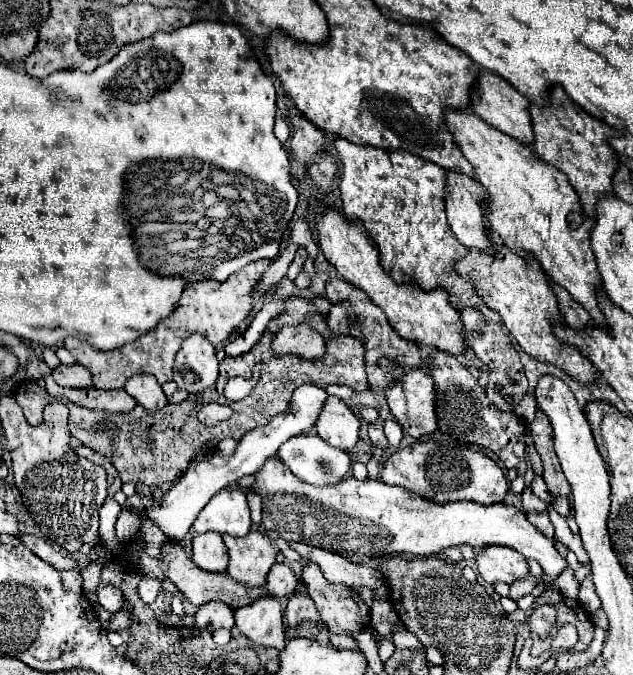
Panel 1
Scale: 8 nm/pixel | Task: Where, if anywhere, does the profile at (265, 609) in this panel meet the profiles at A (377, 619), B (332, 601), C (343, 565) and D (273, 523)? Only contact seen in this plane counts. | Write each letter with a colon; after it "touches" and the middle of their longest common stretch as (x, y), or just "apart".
A: apart
B: apart
C: apart
D: apart

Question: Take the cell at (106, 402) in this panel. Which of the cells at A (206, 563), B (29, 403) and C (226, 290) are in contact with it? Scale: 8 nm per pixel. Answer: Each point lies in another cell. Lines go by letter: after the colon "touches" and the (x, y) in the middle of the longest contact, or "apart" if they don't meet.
A: apart
B: touches (50, 394)
C: touches (107, 389)

